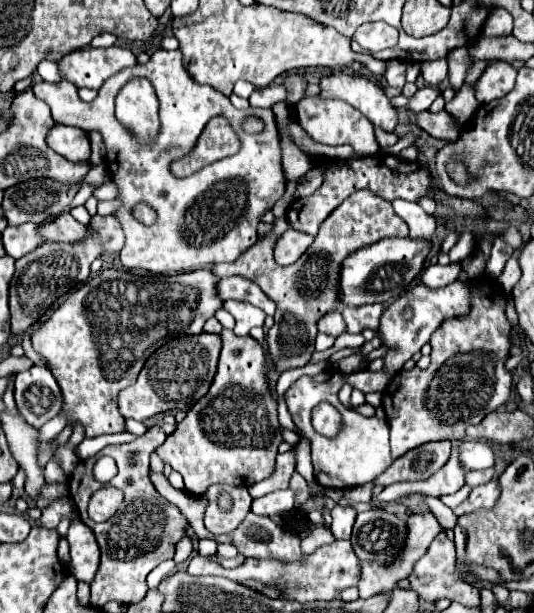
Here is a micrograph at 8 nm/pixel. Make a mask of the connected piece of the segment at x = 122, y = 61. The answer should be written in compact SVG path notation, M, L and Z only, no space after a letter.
M84 47L84 49L68 53L60 61L58 67L60 67L62 79L74 83L76 87L100 89L100 85L110 75L118 73L124 67L132 67L132 65L136 65L136 57L130 49Z

